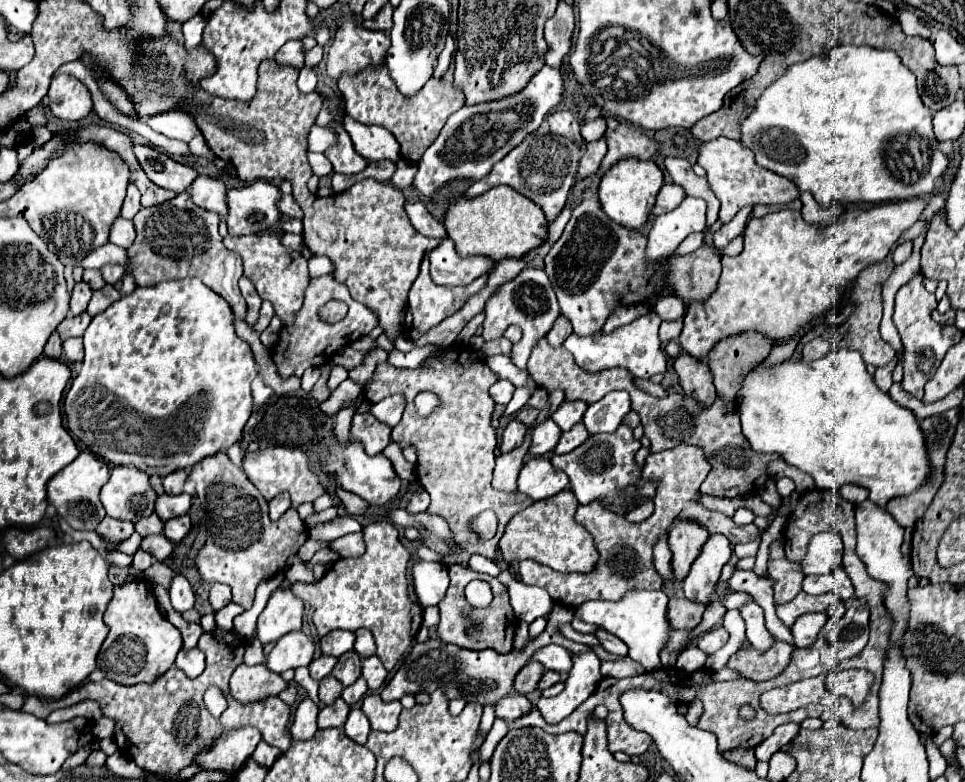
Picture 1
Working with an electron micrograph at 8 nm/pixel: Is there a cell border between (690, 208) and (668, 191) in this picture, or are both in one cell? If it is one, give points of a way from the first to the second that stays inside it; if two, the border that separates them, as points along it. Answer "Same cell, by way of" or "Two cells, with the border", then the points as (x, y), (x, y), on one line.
Two cells, with the border (657, 217), (675, 210), (687, 195)

